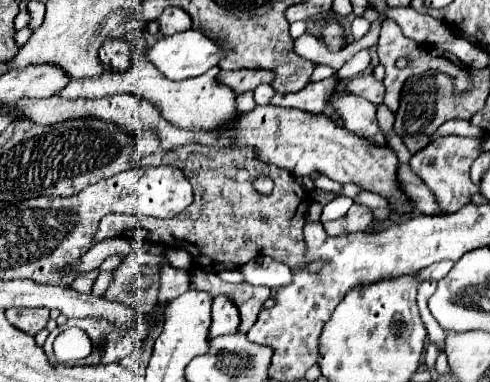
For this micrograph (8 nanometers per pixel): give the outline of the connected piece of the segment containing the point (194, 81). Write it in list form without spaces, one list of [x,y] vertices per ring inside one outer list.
[[[142,38],[132,40],[134,51],[131,54],[132,66],[124,72],[124,74],[104,74],[98,78],[72,78],[68,82],[68,86],[64,86],[64,90],[56,92],[54,96],[60,98],[104,98],[104,96],[112,96],[112,94],[136,94],[142,96],[144,100],[152,102],[156,108],[160,108],[160,114],[164,118],[168,118],[168,122],[172,122],[174,126],[182,128],[182,130],[204,130],[204,132],[212,132],[218,128],[230,128],[240,112],[236,108],[236,94],[232,94],[232,90],[228,90],[228,86],[220,86],[220,82],[216,82],[216,74],[220,72],[220,68],[212,68],[202,76],[196,78],[188,78],[182,82],[172,82],[168,78],[164,78],[164,74],[160,74],[156,70],[156,66],[152,66],[146,58],[148,52],[148,44]]]

